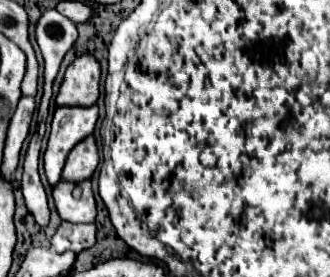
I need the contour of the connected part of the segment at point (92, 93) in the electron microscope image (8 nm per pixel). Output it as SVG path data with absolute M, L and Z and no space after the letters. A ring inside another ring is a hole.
M92 55L78 57L64 75L56 105L68 107L90 107L96 103L100 91L100 65Z

